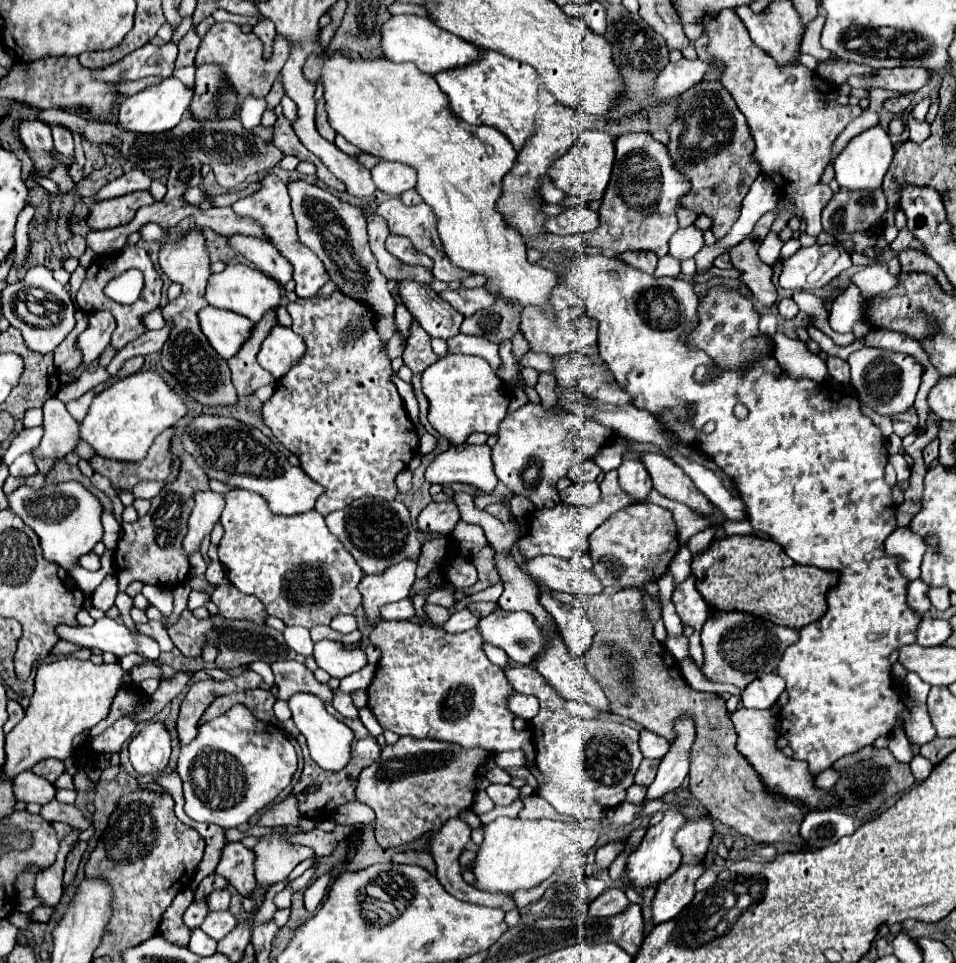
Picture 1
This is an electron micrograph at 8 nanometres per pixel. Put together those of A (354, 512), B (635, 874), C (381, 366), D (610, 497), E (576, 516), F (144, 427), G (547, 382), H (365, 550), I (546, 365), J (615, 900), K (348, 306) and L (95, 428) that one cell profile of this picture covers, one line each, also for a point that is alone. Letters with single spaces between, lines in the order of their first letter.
A H
B
C K
D E
F L
G
I
J

